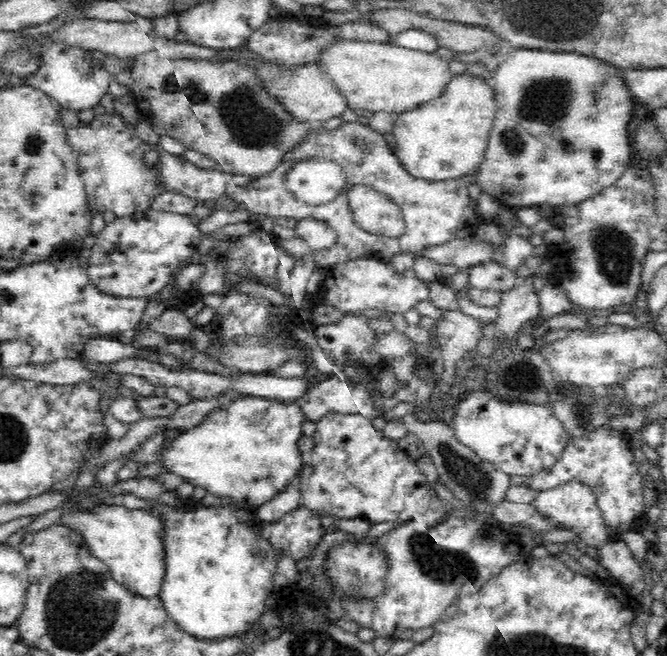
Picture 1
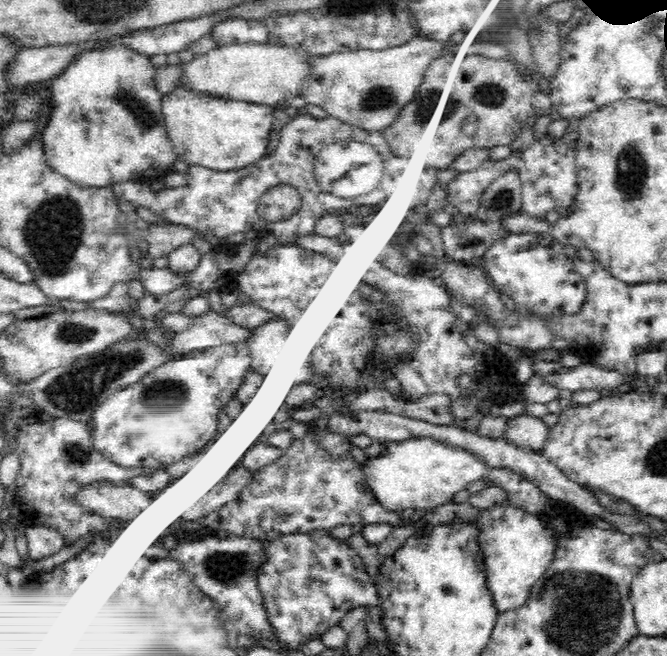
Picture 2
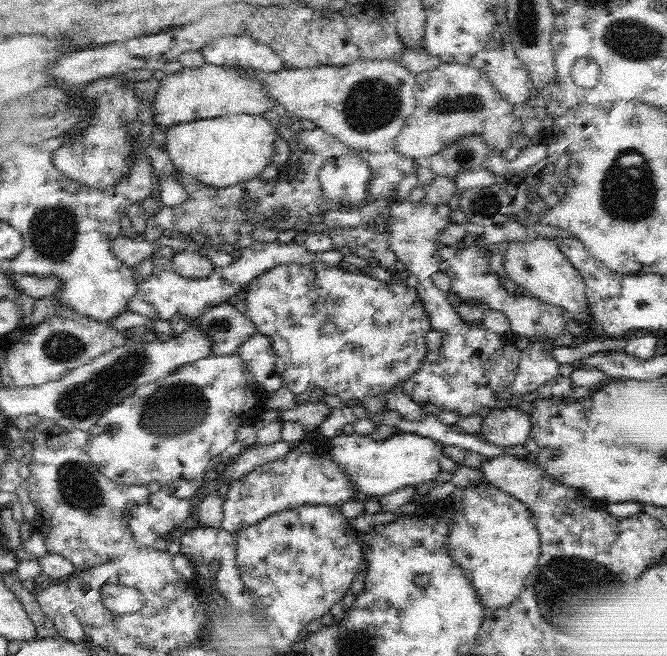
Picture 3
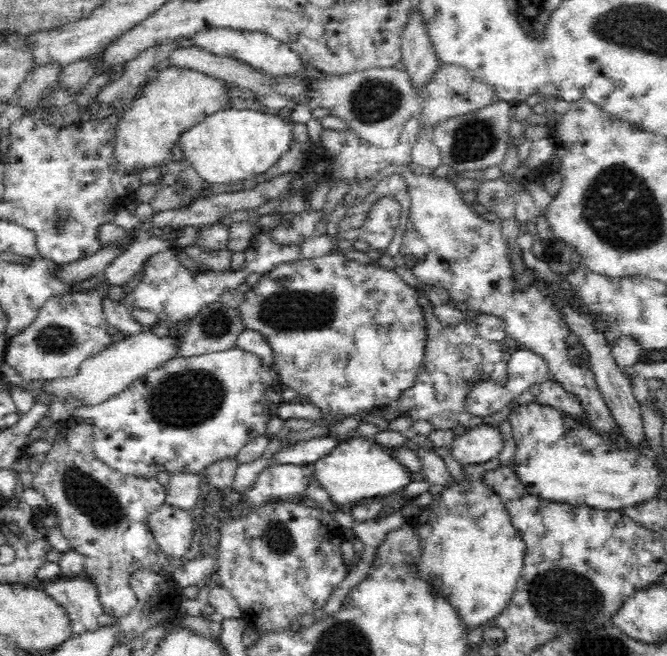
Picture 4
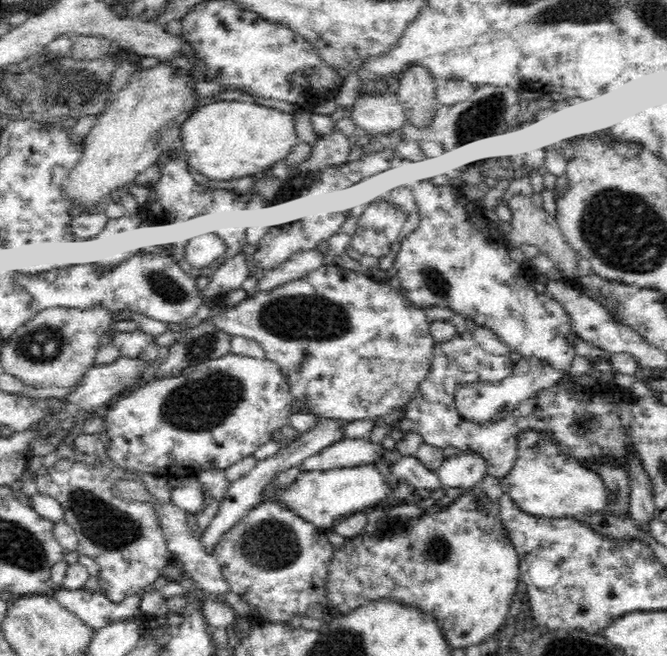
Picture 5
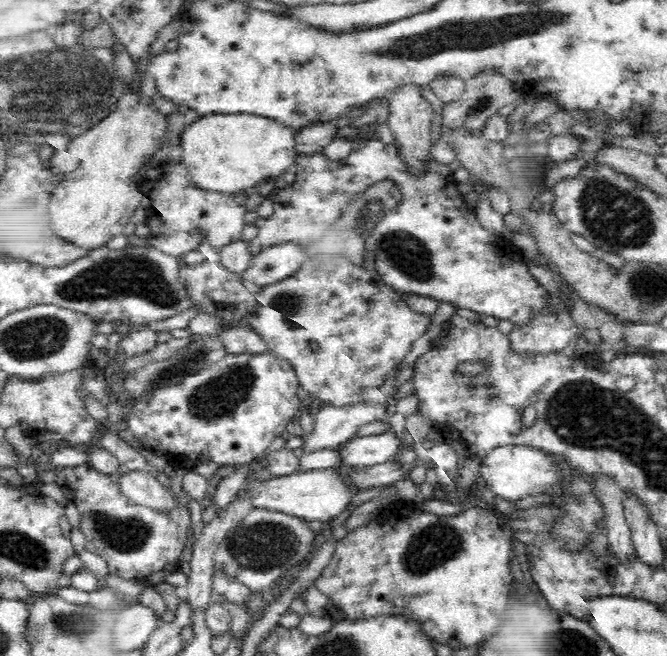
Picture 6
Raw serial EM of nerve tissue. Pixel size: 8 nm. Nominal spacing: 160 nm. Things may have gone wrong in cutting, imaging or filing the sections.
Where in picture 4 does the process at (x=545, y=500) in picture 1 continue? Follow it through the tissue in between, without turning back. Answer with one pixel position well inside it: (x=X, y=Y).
(x=173, y=526)

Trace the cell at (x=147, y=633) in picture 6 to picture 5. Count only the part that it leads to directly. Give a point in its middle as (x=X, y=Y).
(x=111, y=644)

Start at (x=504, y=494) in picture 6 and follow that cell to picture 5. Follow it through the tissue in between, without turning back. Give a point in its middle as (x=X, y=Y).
(x=545, y=484)

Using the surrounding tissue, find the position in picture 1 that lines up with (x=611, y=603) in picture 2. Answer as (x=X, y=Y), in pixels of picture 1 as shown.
(x=53, y=595)

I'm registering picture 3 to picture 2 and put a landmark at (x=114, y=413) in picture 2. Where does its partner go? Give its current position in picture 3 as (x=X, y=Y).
(x=118, y=428)

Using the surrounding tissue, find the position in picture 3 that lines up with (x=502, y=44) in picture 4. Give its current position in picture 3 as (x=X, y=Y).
(x=495, y=51)

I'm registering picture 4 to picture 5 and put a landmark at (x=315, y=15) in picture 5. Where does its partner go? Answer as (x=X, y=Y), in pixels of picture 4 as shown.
(x=317, y=23)

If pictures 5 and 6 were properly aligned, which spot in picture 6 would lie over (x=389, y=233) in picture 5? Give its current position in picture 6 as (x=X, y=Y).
(x=379, y=216)

